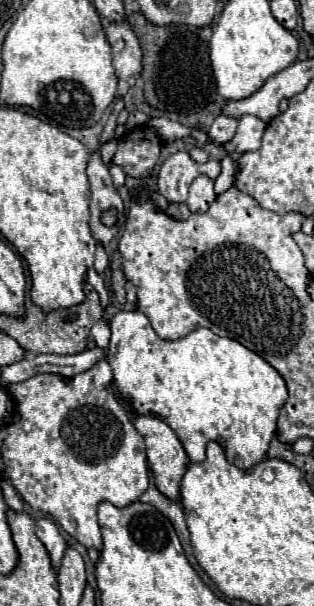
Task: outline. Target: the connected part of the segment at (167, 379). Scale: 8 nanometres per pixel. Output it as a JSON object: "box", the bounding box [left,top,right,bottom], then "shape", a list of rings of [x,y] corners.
{"box":[106,311,288,469],"shape":[[[118,311],[110,321],[110,329],[112,339],[106,359],[114,369],[114,385],[118,393],[138,415],[156,415],[168,423],[182,441],[190,461],[200,463],[210,441],[218,441],[224,447],[228,461],[240,469],[250,469],[264,459],[276,433],[278,413],[288,399],[286,383],[272,365],[242,343],[218,337],[206,327],[198,327],[182,339],[164,341],[154,333],[148,317],[140,311]]]}

